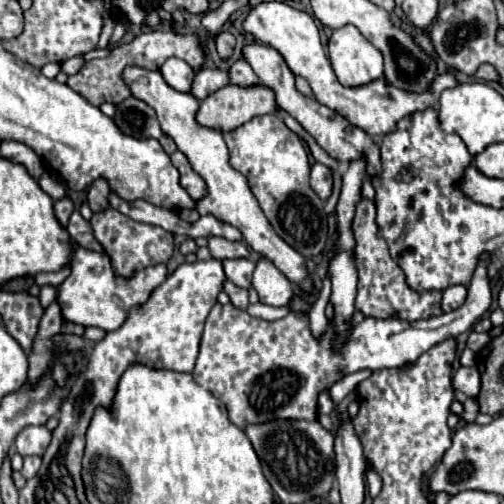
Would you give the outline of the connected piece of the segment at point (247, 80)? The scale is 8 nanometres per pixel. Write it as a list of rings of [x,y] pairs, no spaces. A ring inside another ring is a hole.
[[[237,60],[231,68],[229,68],[229,76],[231,76],[231,84],[235,86],[259,86],[259,78],[255,76],[255,72],[251,70],[251,66],[245,60]]]

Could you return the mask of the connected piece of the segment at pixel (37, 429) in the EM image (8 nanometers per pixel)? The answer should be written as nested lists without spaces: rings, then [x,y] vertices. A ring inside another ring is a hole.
[[[27,426],[19,432],[15,440],[15,448],[21,456],[43,456],[51,442],[51,432],[45,426]]]

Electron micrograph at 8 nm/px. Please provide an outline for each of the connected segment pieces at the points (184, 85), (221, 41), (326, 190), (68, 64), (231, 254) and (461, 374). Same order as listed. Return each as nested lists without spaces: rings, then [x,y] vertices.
[[[169,58],[163,66],[161,66],[161,74],[167,80],[167,84],[179,92],[189,92],[193,78],[195,78],[195,70],[179,60],[179,58]]]
[[[221,32],[217,38],[215,38],[215,44],[217,44],[217,52],[223,60],[227,60],[231,54],[233,54],[233,46],[235,46],[235,38],[229,34],[229,32]]]
[[[315,164],[311,168],[311,188],[317,192],[321,200],[327,200],[333,190],[333,174],[325,164]]]
[[[78,55],[63,62],[61,64],[61,69],[64,73],[70,76],[79,72],[84,65],[85,60],[83,55]]]
[[[211,236],[207,240],[209,240],[211,256],[217,258],[217,260],[225,260],[225,258],[247,258],[249,256],[249,250],[247,250],[247,246],[243,242],[231,242],[231,240],[217,238],[217,236]]]
[[[461,366],[453,376],[453,388],[465,392],[467,396],[477,396],[479,386],[481,386],[481,380],[479,380],[479,370],[475,366],[473,368]]]

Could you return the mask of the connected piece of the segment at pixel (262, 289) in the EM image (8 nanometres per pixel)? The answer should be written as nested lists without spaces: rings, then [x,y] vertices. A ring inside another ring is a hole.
[[[261,258],[255,266],[253,288],[259,294],[259,302],[269,306],[287,306],[293,298],[291,282],[265,258]]]

